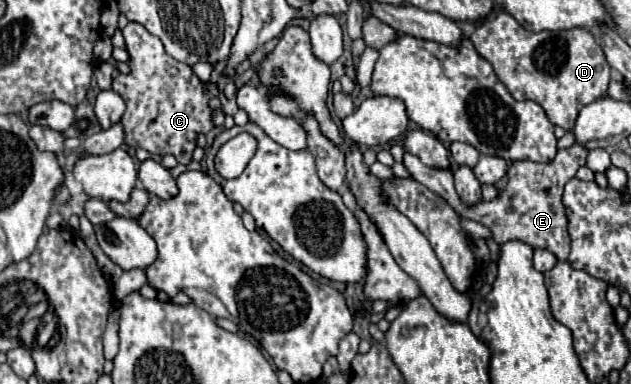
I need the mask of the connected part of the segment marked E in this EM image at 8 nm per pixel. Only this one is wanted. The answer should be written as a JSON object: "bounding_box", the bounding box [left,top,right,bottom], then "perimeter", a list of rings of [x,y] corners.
{"bounding_box":[403,144,589,260],"perimeter":[[[573,144],[567,150],[559,150],[555,160],[549,164],[539,162],[513,162],[507,172],[507,186],[495,200],[479,202],[477,206],[465,206],[455,188],[453,188],[453,174],[449,168],[433,168],[423,164],[417,156],[405,152],[403,164],[411,172],[413,180],[427,186],[435,194],[439,194],[443,200],[449,202],[461,216],[471,218],[483,226],[487,226],[495,238],[497,244],[503,244],[507,240],[521,240],[527,242],[531,248],[547,248],[551,250],[557,260],[567,260],[569,256],[569,232],[567,232],[567,210],[563,204],[563,188],[565,184],[575,178],[577,170],[585,166],[589,150],[581,144]]]}

